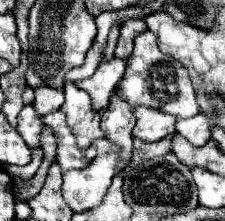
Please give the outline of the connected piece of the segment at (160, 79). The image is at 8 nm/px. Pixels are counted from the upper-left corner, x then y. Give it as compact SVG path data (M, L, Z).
M145 30L135 38L135 46L133 46L131 56L127 58L127 70L117 86L117 94L123 100L127 100L131 108L137 108L137 106L157 108L177 118L191 118L193 114L199 112L199 104L197 104L197 96L189 78L189 70L185 70L181 62L173 60L173 56L165 54L159 48L157 34L153 34L151 30Z

